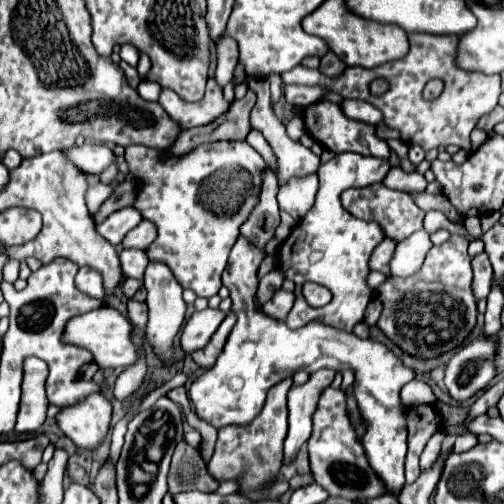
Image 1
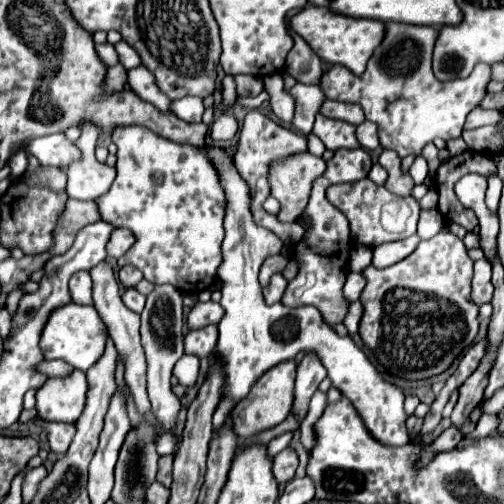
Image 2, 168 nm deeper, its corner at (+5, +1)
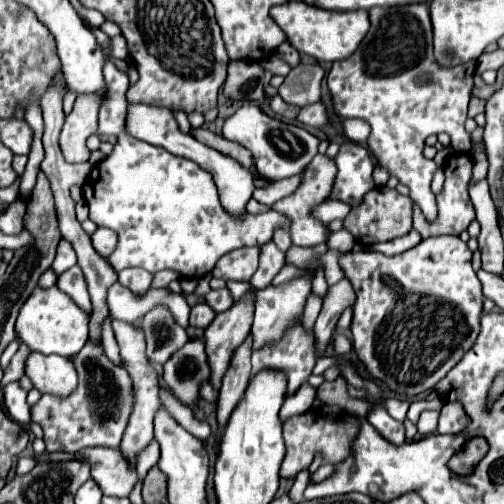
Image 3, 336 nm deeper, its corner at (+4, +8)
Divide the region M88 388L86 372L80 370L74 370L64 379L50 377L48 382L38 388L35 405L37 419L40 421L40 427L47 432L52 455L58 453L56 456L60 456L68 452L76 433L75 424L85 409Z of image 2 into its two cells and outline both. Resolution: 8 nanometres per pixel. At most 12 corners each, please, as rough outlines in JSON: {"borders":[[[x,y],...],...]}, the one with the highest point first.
{"borders":[[[86,372],[50,377],[36,393],[38,421],[76,424]],[[46,422],[52,455],[67,453],[76,433],[75,424]]]}

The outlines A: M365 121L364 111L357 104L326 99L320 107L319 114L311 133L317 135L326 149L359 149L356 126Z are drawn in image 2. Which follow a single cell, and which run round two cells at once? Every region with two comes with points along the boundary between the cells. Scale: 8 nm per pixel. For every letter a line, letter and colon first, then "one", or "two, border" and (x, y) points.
A: two, border (319, 114), (346, 120), (355, 126)

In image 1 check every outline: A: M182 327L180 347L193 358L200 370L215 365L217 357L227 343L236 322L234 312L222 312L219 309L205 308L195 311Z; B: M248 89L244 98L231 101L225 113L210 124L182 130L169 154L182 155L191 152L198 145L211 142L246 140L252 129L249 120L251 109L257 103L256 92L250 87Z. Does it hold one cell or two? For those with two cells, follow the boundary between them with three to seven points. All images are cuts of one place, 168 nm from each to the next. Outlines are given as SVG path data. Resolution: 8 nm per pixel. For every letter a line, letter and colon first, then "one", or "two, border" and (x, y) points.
A: two, border (226, 314), (208, 342), (203, 347), (197, 348), (190, 355)
B: one

